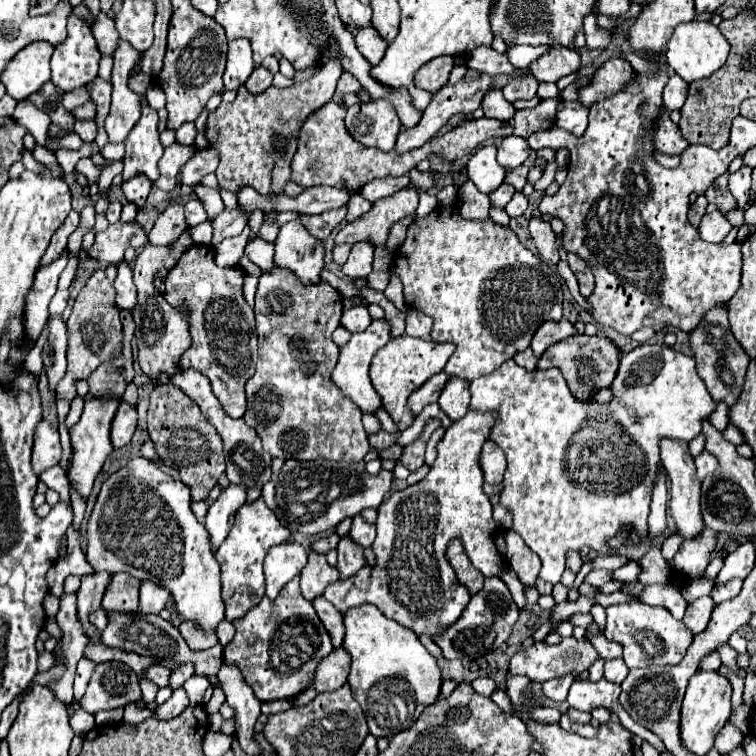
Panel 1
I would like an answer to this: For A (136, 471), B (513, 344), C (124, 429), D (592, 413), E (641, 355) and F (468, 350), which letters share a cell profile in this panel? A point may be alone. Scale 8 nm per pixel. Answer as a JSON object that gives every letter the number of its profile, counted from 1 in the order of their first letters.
{"A":1,"B":2,"C":3,"D":4,"E":4,"F":2}

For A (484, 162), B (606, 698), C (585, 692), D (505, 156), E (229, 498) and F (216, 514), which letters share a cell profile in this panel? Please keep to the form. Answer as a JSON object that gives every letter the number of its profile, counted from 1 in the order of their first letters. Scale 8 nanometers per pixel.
{"A":1,"B":2,"C":2,"D":3,"E":4,"F":4}

